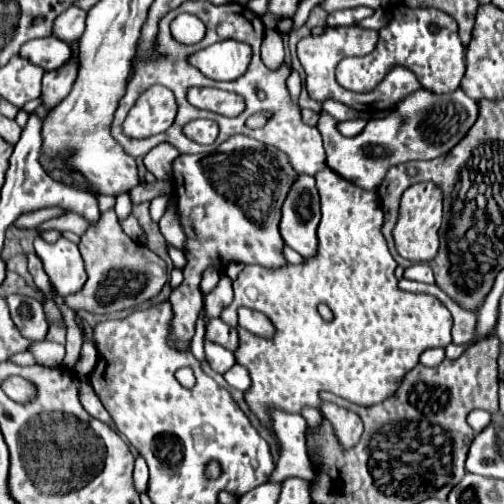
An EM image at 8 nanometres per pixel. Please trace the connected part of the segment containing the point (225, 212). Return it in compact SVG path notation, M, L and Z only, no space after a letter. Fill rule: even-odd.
M233 135L231 139L223 141L215 151L201 153L201 155L179 155L175 159L175 191L177 191L177 215L179 223L185 231L185 245L183 253L187 265L183 267L183 283L175 287L169 295L169 303L173 309L171 321L171 335L169 341L177 349L191 347L191 339L195 335L195 323L203 309L203 295L199 293L201 277L207 269L223 271L229 263L243 263L243 265L261 265L267 269L285 267L287 261L283 257L283 239L279 235L279 221L281 221L281 205L297 181L297 171L291 167L287 155L271 145L265 145L257 139L247 135Z

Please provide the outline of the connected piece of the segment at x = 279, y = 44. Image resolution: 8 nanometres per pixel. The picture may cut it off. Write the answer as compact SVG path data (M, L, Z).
M267 31L261 45L261 59L271 69L277 71L283 63L283 41L279 31Z

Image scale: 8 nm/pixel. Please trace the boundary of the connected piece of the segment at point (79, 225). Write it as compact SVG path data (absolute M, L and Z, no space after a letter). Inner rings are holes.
M65 213L61 217L49 219L43 225L39 225L39 231L47 231L47 229L57 229L57 231L73 231L77 235L83 235L87 229L91 227L91 221L87 221L85 217L77 215L77 213Z

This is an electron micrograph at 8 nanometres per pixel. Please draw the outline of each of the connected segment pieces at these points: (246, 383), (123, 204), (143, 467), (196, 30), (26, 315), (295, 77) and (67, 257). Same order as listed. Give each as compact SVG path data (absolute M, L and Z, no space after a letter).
M235 363L225 375L225 381L231 385L231 387L235 387L235 389L239 389L239 391L247 391L247 387L251 387L251 377L249 377L249 373L247 373L247 369L243 367L243 365L239 365L239 363Z
M121 193L117 197L117 203L115 203L115 213L117 213L117 219L123 221L131 215L131 201L129 201L129 193Z
M139 455L135 459L135 473L133 473L133 479L135 479L135 487L139 489L139 493L143 493L147 489L147 479L149 479L149 471L147 471L147 463L145 459Z
M181 13L173 19L171 31L173 37L185 45L195 45L205 37L205 25L195 15L187 15L187 13Z
M9 295L7 307L9 307L13 323L17 325L23 337L31 341L45 339L49 325L47 325L45 309L37 299L25 297L25 295Z
M293 69L293 71L291 71L291 75L287 77L287 89L289 89L291 97L297 101L299 93L301 93L301 79L299 79L299 73L297 73L295 69Z
M61 237L55 243L45 243L43 239L35 239L35 253L43 261L43 269L51 279L55 291L63 297L79 291L87 281L83 259L75 243Z

